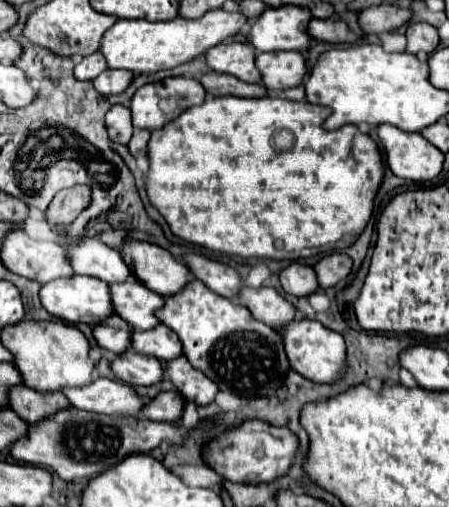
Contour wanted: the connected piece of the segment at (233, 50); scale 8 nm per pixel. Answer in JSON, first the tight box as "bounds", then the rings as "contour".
{"bounds":[206,42,262,82],"contour":[[[224,42],[206,52],[206,64],[214,72],[232,74],[244,82],[260,82],[262,74],[256,64],[256,50],[250,44],[242,42]]]}

